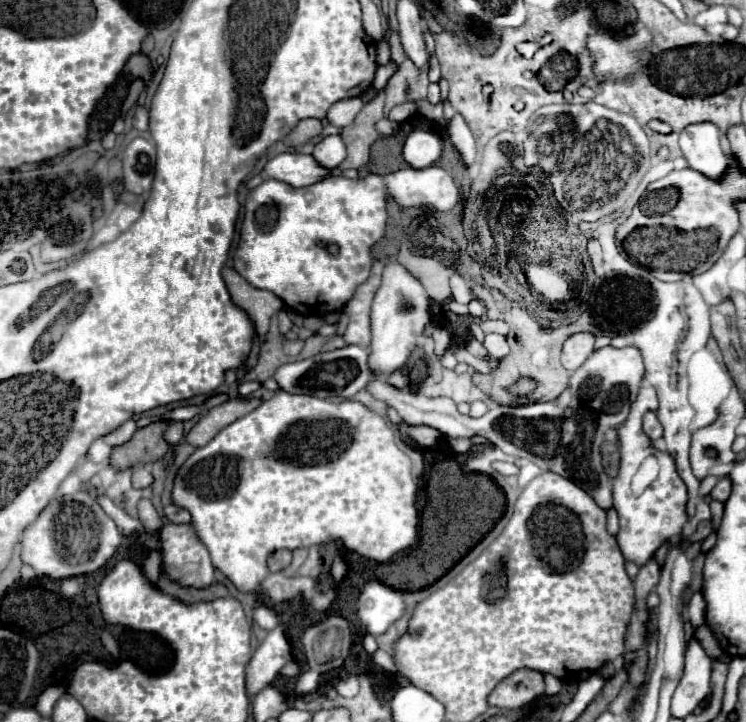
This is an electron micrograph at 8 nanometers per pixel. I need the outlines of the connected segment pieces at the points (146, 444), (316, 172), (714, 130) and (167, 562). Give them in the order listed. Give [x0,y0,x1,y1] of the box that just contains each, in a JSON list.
[[110,423,168,471],[264,153,330,187],[680,123,728,179],[160,523,214,587]]

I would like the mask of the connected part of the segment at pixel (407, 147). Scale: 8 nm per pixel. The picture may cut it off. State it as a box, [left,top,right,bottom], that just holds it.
[404,131,440,167]

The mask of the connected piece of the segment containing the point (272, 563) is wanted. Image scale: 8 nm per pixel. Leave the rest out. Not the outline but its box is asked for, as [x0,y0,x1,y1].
[268,549,292,571]

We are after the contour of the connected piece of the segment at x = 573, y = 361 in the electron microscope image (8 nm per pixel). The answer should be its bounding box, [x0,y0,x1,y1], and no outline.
[562,333,594,371]

